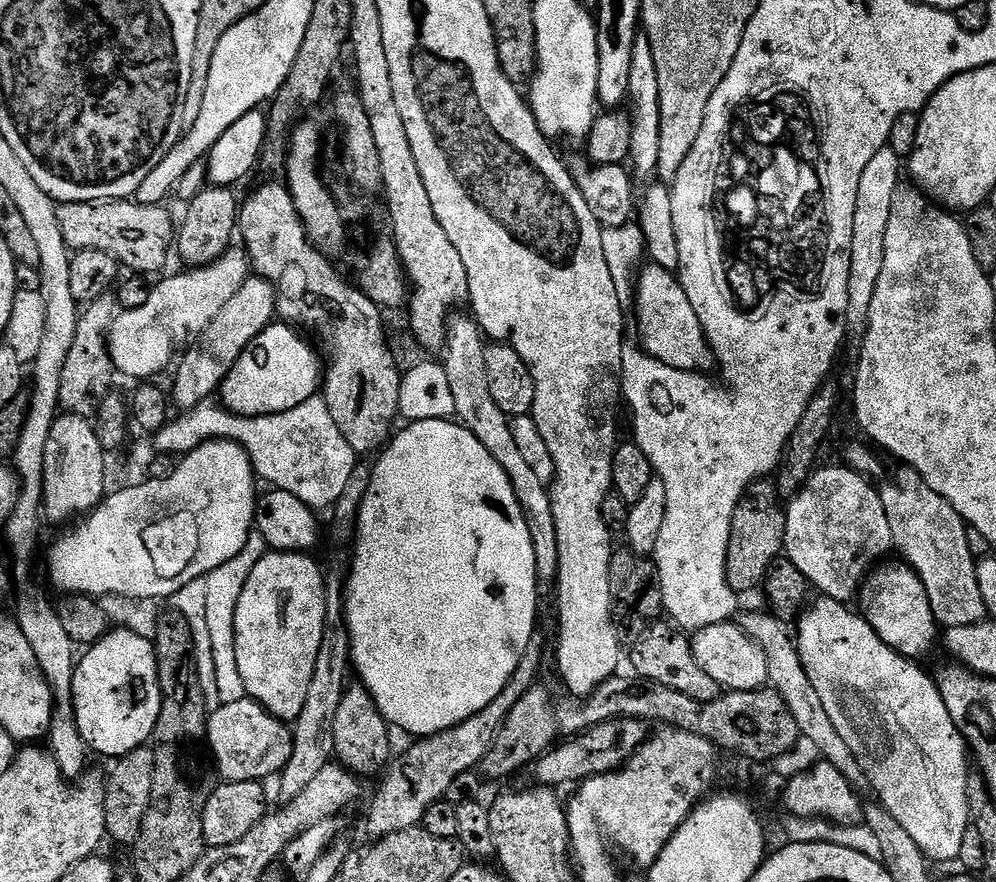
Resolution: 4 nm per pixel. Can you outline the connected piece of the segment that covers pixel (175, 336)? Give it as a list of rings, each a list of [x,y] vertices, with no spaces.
[[[233,246],[223,258],[207,268],[193,268],[185,273],[185,276],[172,276],[155,285],[143,306],[121,311],[112,321],[112,328],[108,331],[108,349],[112,365],[121,377],[148,382],[156,378],[168,363],[171,365],[177,355],[176,343],[199,336],[210,322],[214,322],[214,318],[218,318],[222,306],[242,290],[250,278],[250,261],[243,247]]]

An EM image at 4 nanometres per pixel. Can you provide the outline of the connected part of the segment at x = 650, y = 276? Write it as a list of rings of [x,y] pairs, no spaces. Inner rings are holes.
[[[648,262],[635,277],[636,328],[640,331],[639,347],[649,356],[674,370],[707,373],[708,367],[716,364],[716,356],[704,336],[702,322],[690,306],[690,298],[680,285],[679,279],[662,266]]]

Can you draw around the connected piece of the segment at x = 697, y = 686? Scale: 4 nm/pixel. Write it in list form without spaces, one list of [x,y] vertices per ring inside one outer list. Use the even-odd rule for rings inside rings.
[[[664,622],[653,623],[633,643],[636,645],[632,648],[633,669],[631,668],[631,671],[637,677],[662,682],[662,686],[670,686],[670,690],[678,690],[698,702],[714,702],[714,698],[722,695],[720,684],[714,682],[714,678],[710,678],[710,674],[706,674],[702,666],[698,666],[692,653],[691,639],[683,631],[665,624]]]

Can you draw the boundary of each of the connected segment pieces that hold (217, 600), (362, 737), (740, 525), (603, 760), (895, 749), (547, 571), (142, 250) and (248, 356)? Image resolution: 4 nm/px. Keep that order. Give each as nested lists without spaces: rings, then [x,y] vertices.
[[[252,531],[246,538],[246,546],[230,558],[230,562],[222,562],[218,570],[204,577],[206,582],[206,631],[210,634],[210,650],[214,650],[214,674],[212,684],[216,688],[217,701],[220,704],[238,702],[248,696],[246,682],[242,682],[242,673],[238,671],[238,650],[234,634],[234,614],[238,614],[238,598],[242,598],[242,589],[250,578],[254,566],[269,551],[267,542],[258,531]]]
[[[359,682],[351,683],[345,689],[334,721],[335,759],[362,778],[377,771],[378,774],[388,766],[393,755],[390,734],[390,725],[367,688]]]
[[[771,479],[756,480],[745,492],[734,510],[730,542],[726,554],[726,582],[738,594],[752,592],[761,587],[775,560],[784,552],[786,508]]]
[[[611,720],[585,728],[573,740],[557,743],[548,749],[543,756],[534,761],[537,785],[553,790],[560,790],[563,784],[575,785],[590,776],[601,776],[621,768],[648,739],[650,728],[643,720]]]
[[[826,595],[816,599],[800,613],[794,628],[794,639],[802,666],[818,692],[827,717],[846,746],[850,746],[859,766],[862,766],[880,807],[894,814],[894,819],[904,827],[906,834],[910,834],[910,838],[914,838],[914,842],[918,842],[929,861],[959,861],[962,838],[966,838],[966,830],[970,826],[966,802],[970,749],[964,743],[964,736],[954,718],[950,718],[946,702],[942,702],[937,681],[933,677],[931,680],[916,665],[919,663],[900,655],[889,644],[882,642],[859,611],[852,609],[851,612],[845,601],[831,600]]]
[[[453,315],[448,322],[448,333],[444,339],[442,363],[446,370],[446,378],[450,382],[450,391],[454,394],[455,419],[490,450],[494,462],[506,470],[510,478],[510,486],[514,486],[514,494],[518,498],[518,506],[522,506],[522,514],[526,518],[526,530],[530,530],[530,542],[534,542],[534,566],[536,578],[541,585],[555,585],[560,570],[558,562],[558,526],[554,526],[554,506],[549,485],[544,484],[534,474],[534,470],[526,462],[522,450],[518,450],[518,442],[514,442],[512,420],[502,410],[498,410],[498,402],[490,395],[490,382],[486,382],[486,337],[479,324],[471,315]]]
[[[135,199],[91,200],[60,204],[56,209],[58,222],[62,228],[62,238],[69,249],[76,252],[98,250],[114,257],[136,274],[160,272],[168,264],[168,251],[174,248],[174,220],[159,204],[144,205]]]
[[[273,322],[246,346],[218,389],[219,399],[228,411],[235,416],[273,416],[294,410],[294,406],[302,406],[317,395],[322,384],[322,360],[320,364],[315,350],[296,332],[287,323]]]

